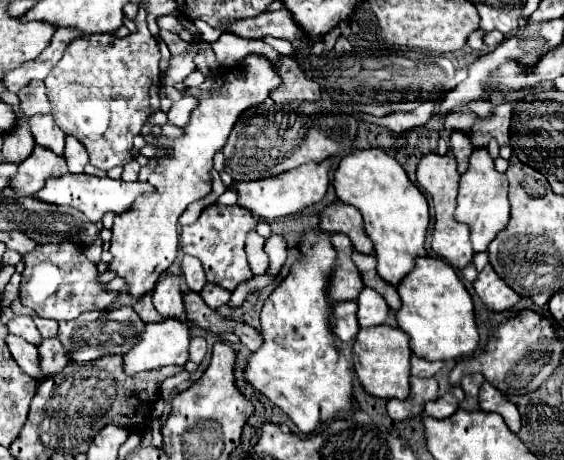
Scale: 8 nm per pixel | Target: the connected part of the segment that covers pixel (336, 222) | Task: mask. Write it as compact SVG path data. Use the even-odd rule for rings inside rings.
M333 202L321 212L321 222L319 228L327 234L347 234L351 238L351 244L357 252L363 254L373 254L373 242L369 240L365 228L363 228L363 218L357 208L343 204L343 202Z

